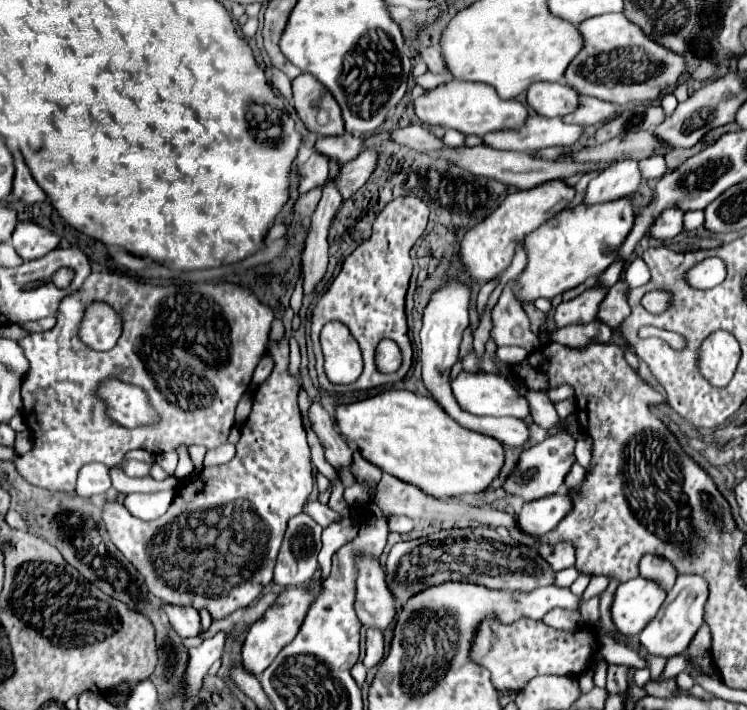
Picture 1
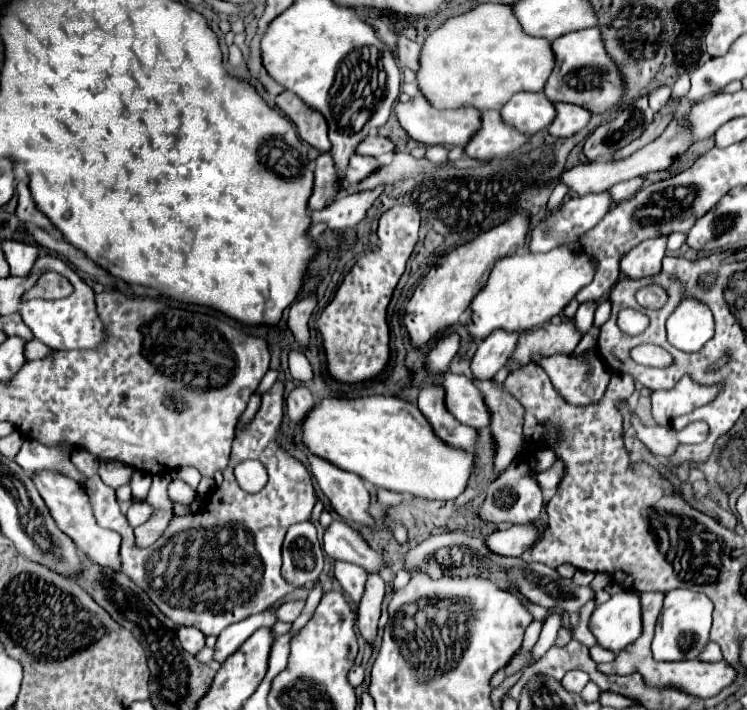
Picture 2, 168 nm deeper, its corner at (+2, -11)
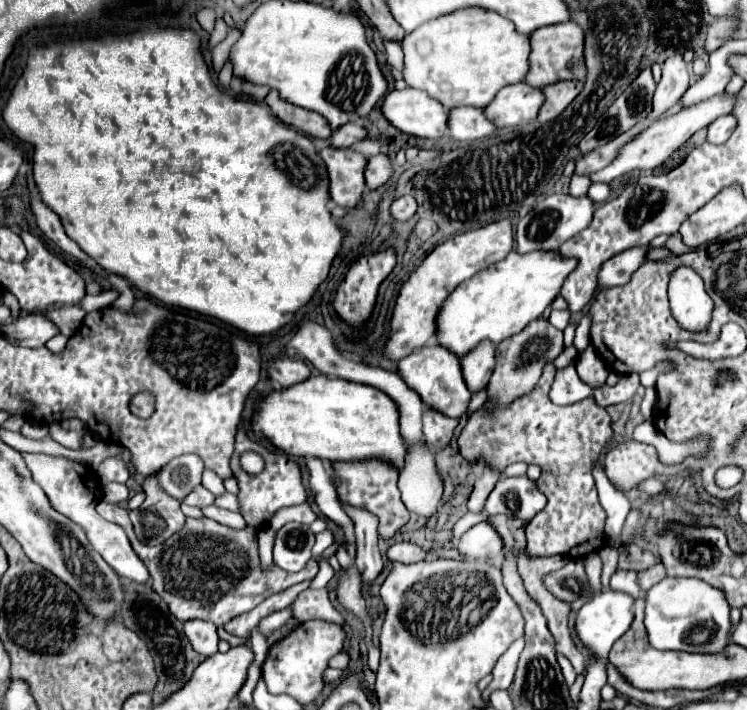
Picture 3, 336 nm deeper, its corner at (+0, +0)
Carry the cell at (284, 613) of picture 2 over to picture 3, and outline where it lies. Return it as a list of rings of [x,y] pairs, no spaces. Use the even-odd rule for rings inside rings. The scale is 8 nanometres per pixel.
[[[326,588],[304,590],[294,600],[294,604],[290,608],[292,608],[294,618],[298,618],[300,622],[306,622],[306,620],[312,620],[312,618],[322,618],[322,620],[330,620],[330,622],[336,622],[336,624],[344,624],[344,618],[332,606]]]

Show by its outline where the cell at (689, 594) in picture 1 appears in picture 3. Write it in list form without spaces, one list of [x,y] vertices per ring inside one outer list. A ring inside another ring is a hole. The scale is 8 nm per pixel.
[[[664,578],[646,594],[646,630],[656,650],[722,652],[728,644],[730,608],[720,590],[698,578]]]

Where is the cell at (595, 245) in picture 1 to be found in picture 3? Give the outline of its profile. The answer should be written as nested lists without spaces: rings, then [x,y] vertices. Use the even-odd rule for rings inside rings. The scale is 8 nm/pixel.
[[[512,250],[504,260],[462,282],[448,296],[442,306],[442,316],[438,316],[438,342],[456,356],[462,356],[484,338],[498,344],[500,340],[518,334],[528,322],[540,318],[554,302],[564,280],[576,266],[576,258],[566,258],[556,250],[536,250],[528,254]]]

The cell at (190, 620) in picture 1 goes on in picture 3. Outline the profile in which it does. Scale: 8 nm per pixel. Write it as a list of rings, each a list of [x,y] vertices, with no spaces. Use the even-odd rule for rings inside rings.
[[[188,620],[184,624],[184,632],[198,654],[210,656],[218,652],[218,634],[216,634],[214,624],[206,620]]]

